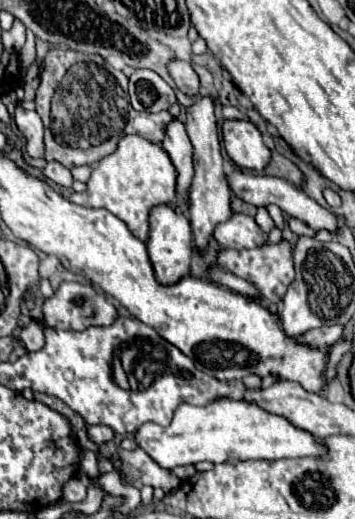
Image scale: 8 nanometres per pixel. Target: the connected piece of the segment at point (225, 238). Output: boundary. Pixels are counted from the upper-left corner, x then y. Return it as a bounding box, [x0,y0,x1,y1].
[214,213,268,249]

